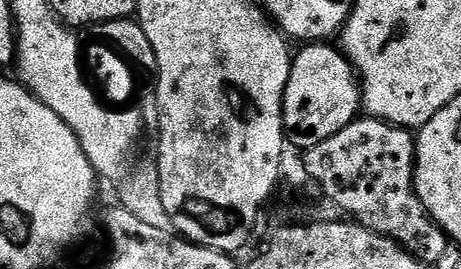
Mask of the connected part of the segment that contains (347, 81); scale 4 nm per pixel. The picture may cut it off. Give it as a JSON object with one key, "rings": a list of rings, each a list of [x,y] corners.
{"rings":[[[316,41],[311,45],[304,45],[300,52],[292,55],[292,68],[290,77],[286,81],[284,90],[284,133],[289,144],[292,143],[299,149],[307,149],[314,145],[322,145],[326,137],[334,137],[346,125],[350,125],[352,120],[357,118],[362,111],[362,84],[360,77],[356,73],[356,68],[349,61],[343,51],[335,46],[325,45]]]}

